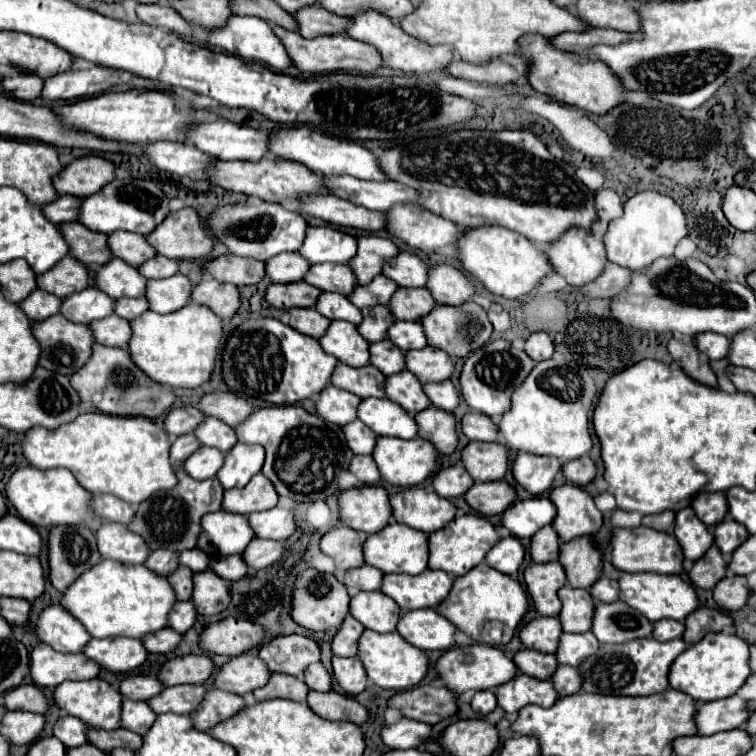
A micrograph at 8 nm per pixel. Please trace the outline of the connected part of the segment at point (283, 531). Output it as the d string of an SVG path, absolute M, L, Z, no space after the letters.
M281 506L263 512L253 512L247 516L247 520L257 538L269 538L269 540L287 540L297 526L293 512Z

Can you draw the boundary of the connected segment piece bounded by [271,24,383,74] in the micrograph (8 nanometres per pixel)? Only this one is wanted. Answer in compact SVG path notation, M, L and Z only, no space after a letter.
M273 26L273 32L281 38L281 42L285 44L293 64L301 70L301 72L307 72L307 74L329 74L329 72L361 72L361 74L373 74L377 72L381 66L383 66L383 58L381 54L377 52L375 46L367 44L367 42L359 42L359 40L353 40L351 36L317 36L317 38L303 38L301 34L297 32L291 32L291 30L285 30L285 28L277 28Z

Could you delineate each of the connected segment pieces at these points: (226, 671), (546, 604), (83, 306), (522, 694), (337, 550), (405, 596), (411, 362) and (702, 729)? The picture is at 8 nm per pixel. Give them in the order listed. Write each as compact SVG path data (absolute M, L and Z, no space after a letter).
M239 654L229 658L215 676L215 688L231 694L247 694L269 680L269 668L261 664L261 658L255 654Z
M559 562L529 564L523 572L527 592L533 600L533 608L541 616L557 616L561 612L557 600L557 588L565 586L565 570Z
M89 286L81 292L73 292L71 296L65 296L59 312L67 320L73 320L79 324L89 324L93 320L101 320L101 318L113 314L113 304L115 304L115 300L109 300L109 296L105 296L105 292L97 290L95 286Z
M519 674L513 680L497 686L495 698L507 714L517 714L527 704L537 704L541 708L553 706L557 692L549 680L537 680L527 674Z
M335 526L329 532L323 534L319 548L323 554L331 556L335 562L335 568L339 572L345 572L349 568L357 568L363 564L363 542L367 534L357 532L347 526Z
M423 570L417 576L411 574L389 574L383 576L381 592L393 598L401 612L417 610L417 608L437 608L441 604L449 590L453 586L453 580L449 574L441 570Z
M425 346L405 352L405 368L421 382L443 382L453 374L453 358L439 348Z
M729 696L723 700L703 702L695 712L697 734L717 734L721 730L733 730L745 724L749 718L749 710L745 700L739 696Z

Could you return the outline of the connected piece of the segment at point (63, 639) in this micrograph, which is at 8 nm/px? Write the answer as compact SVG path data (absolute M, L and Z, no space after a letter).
M59 604L41 610L35 624L35 636L57 652L81 652L91 638L89 632L85 632L85 628L81 628L81 624L77 624L77 620L73 620L73 616L69 616Z

